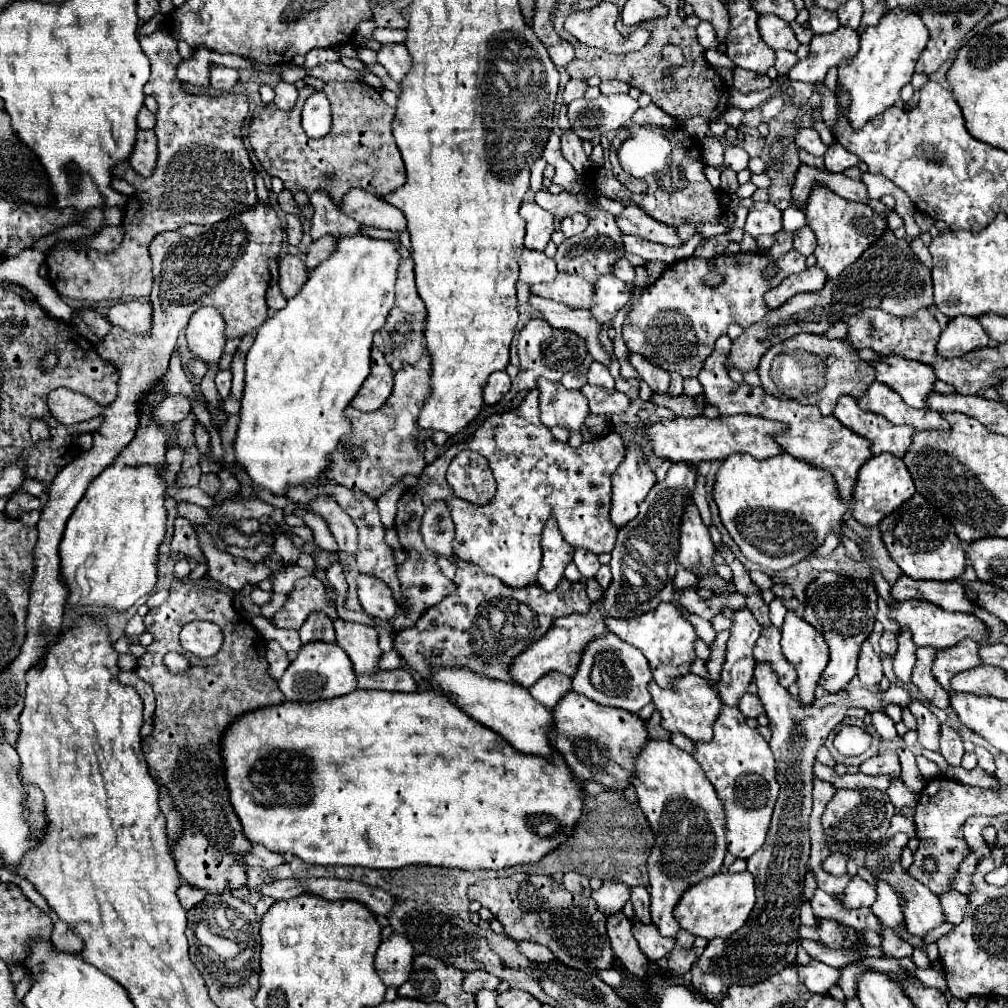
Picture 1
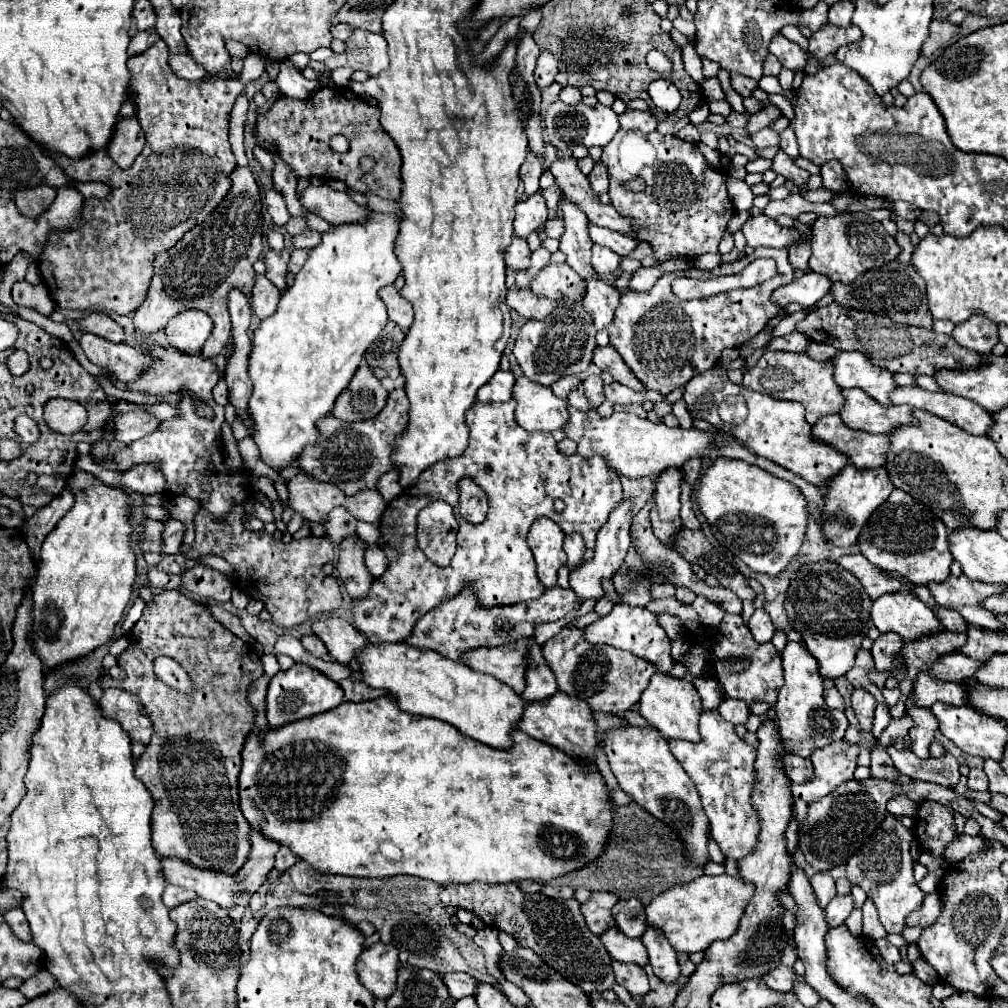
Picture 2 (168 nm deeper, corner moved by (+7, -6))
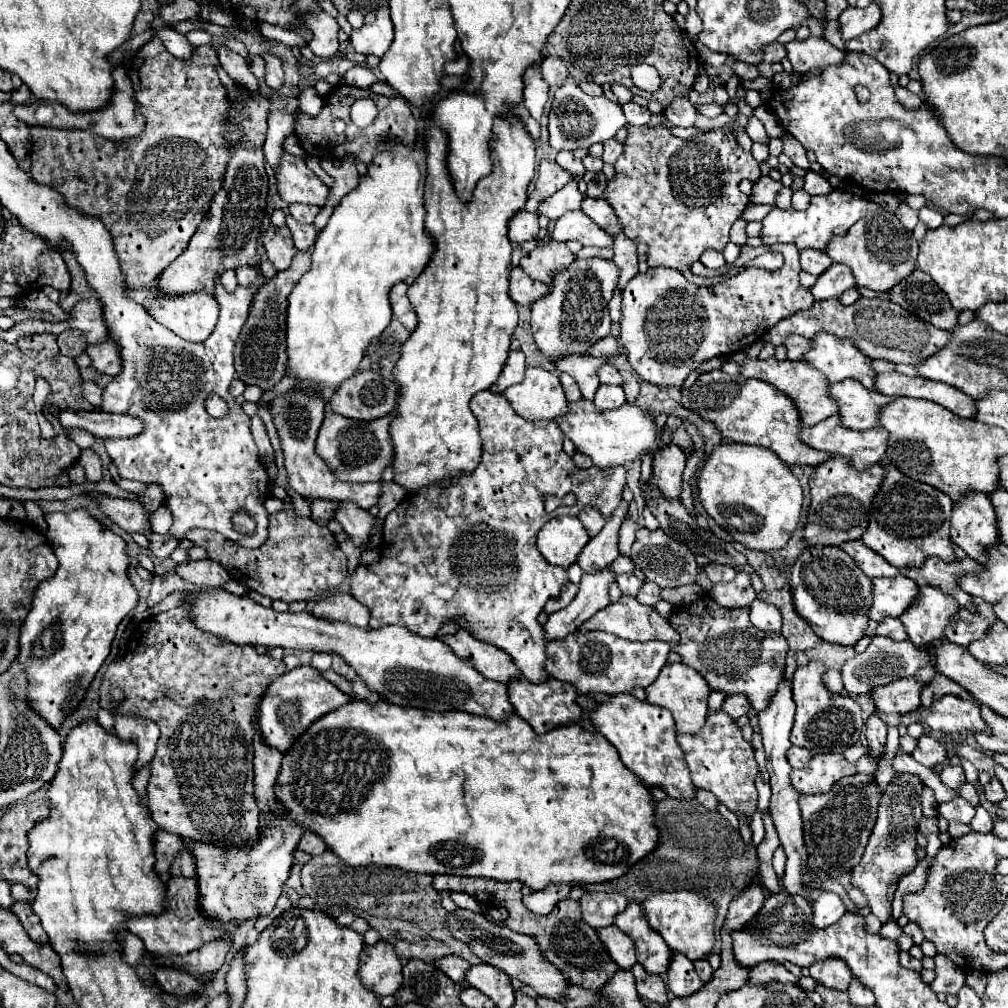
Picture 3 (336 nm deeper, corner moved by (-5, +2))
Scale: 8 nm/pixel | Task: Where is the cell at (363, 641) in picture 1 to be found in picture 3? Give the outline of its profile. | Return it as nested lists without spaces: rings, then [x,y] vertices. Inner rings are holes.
[[[330,594],[326,598],[320,598],[314,604],[312,614],[328,622],[346,622],[358,628],[368,628],[370,620],[370,610],[348,594]]]

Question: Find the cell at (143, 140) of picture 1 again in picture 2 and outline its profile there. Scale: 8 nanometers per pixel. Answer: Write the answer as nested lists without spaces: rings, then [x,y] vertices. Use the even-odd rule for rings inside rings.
[[[120,118],[114,126],[114,134],[106,146],[108,156],[120,166],[120,168],[130,168],[136,156],[144,148],[144,134],[142,128],[138,126],[138,120],[132,118]]]

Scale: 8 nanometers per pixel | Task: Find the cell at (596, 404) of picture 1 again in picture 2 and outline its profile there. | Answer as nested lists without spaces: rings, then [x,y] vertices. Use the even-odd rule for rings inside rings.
[[[582,384],[576,386],[576,388],[572,388],[572,392],[570,392],[570,396],[568,396],[568,404],[572,404],[574,408],[578,408],[578,410],[582,410],[582,412],[590,410],[590,406],[588,406],[588,402],[586,402],[586,396],[584,396],[584,386],[582,386]]]

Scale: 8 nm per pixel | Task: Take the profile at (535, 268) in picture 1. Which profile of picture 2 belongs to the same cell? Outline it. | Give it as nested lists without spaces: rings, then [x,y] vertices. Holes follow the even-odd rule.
[[[514,236],[514,238],[512,238],[512,244],[504,250],[506,266],[510,266],[510,268],[516,270],[516,272],[526,270],[526,268],[530,266],[530,254],[532,254],[532,252],[530,252],[526,240]]]

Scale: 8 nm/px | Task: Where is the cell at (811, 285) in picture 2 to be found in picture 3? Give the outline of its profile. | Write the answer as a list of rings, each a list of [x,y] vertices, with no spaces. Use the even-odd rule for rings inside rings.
[[[832,264],[824,274],[818,276],[816,284],[810,288],[814,300],[826,300],[826,298],[836,298],[844,290],[854,288],[854,276],[848,266],[844,264]]]

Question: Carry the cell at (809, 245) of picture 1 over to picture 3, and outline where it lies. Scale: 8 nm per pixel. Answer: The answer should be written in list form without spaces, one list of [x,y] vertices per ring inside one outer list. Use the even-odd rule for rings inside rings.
[[[806,248],[806,250],[800,250],[800,264],[802,264],[802,270],[806,270],[814,276],[820,276],[832,264],[832,260],[826,258],[826,254],[822,250]]]

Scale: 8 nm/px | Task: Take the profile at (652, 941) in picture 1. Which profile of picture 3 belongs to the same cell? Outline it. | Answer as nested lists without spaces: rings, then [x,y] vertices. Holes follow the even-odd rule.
[[[614,924],[612,926],[606,926],[606,928],[598,928],[596,930],[600,940],[604,942],[606,950],[610,952],[612,960],[630,970],[634,964],[636,964],[636,958],[634,958],[634,942],[630,942],[630,938],[626,938],[626,934],[622,934]]]

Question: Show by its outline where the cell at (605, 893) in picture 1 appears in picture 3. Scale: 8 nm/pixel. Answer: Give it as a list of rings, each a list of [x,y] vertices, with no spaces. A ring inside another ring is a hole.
[[[584,892],[580,904],[584,922],[592,928],[602,928],[614,922],[616,914],[626,908],[628,900],[624,898],[624,894],[618,892]]]

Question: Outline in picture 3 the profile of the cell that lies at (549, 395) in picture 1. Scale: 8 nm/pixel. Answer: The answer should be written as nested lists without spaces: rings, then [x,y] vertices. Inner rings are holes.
[[[526,368],[526,378],[502,394],[528,420],[556,420],[568,410],[560,380],[544,368]]]

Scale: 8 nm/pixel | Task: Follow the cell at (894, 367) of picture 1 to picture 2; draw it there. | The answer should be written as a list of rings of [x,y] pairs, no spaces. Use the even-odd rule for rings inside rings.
[[[838,350],[836,356],[830,358],[830,364],[834,366],[834,382],[840,388],[860,388],[878,404],[890,404],[888,394],[896,388],[892,374],[874,366],[864,354]]]

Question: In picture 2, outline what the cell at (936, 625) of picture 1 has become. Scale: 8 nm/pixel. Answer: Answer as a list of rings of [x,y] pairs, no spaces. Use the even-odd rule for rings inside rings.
[[[910,592],[882,594],[872,600],[870,618],[880,632],[898,632],[904,642],[944,630],[934,612]]]

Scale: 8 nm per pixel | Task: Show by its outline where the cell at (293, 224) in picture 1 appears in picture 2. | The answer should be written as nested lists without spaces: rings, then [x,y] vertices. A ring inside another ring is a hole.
[[[268,188],[268,190],[264,192],[264,200],[266,200],[266,204],[268,204],[268,214],[272,216],[272,222],[274,222],[276,226],[284,226],[284,222],[290,218],[290,212],[288,212],[288,208],[286,208],[286,202],[284,202],[282,194],[276,192],[274,188]]]

